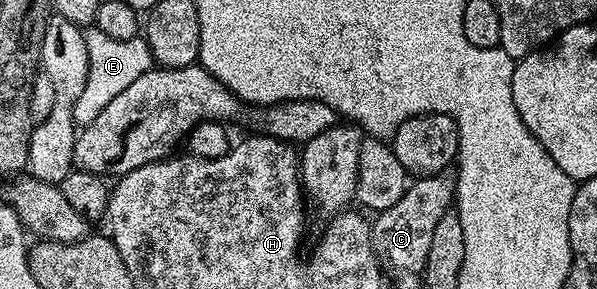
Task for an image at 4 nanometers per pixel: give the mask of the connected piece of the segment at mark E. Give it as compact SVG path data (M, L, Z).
M95 27L86 28L84 34L89 60L87 87L83 87L83 95L79 95L73 108L73 120L81 127L90 125L95 115L99 115L99 111L103 111L103 107L107 107L107 103L115 99L115 95L119 95L129 84L135 83L139 75L155 65L144 36L139 35L135 39L111 39L111 35L103 35L103 31Z

